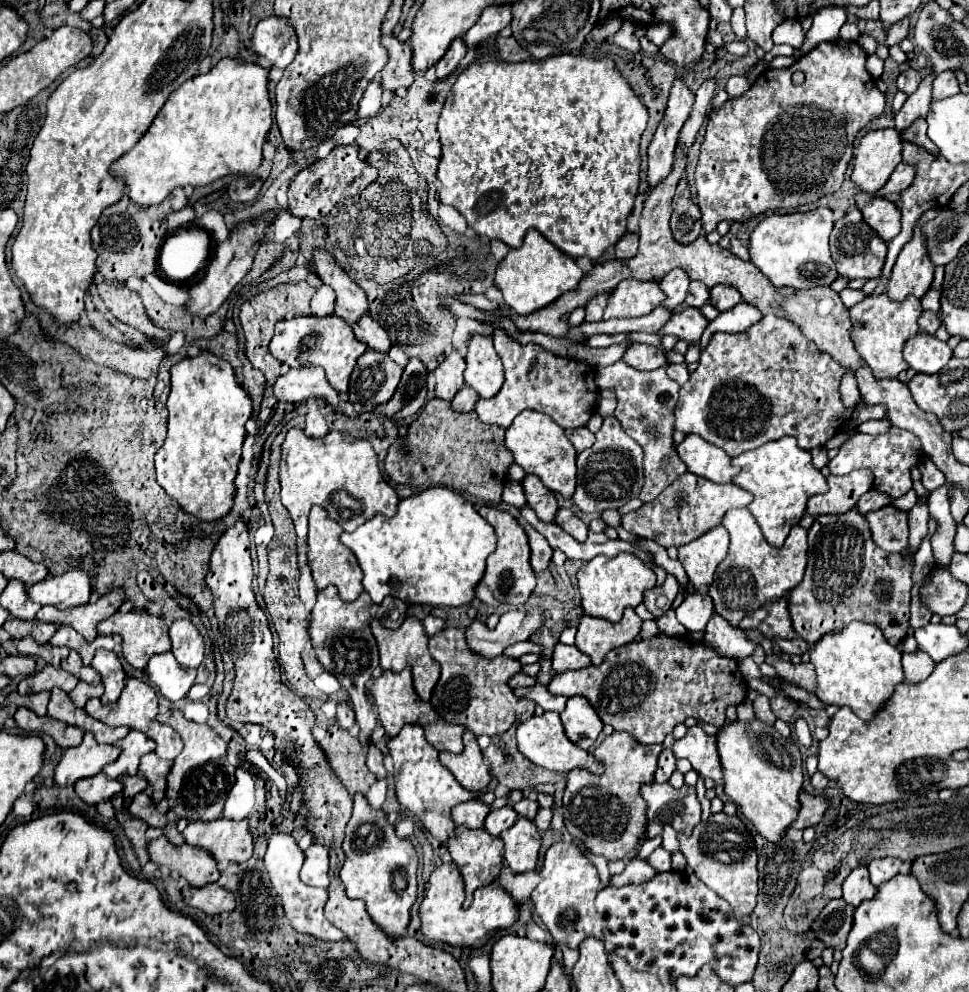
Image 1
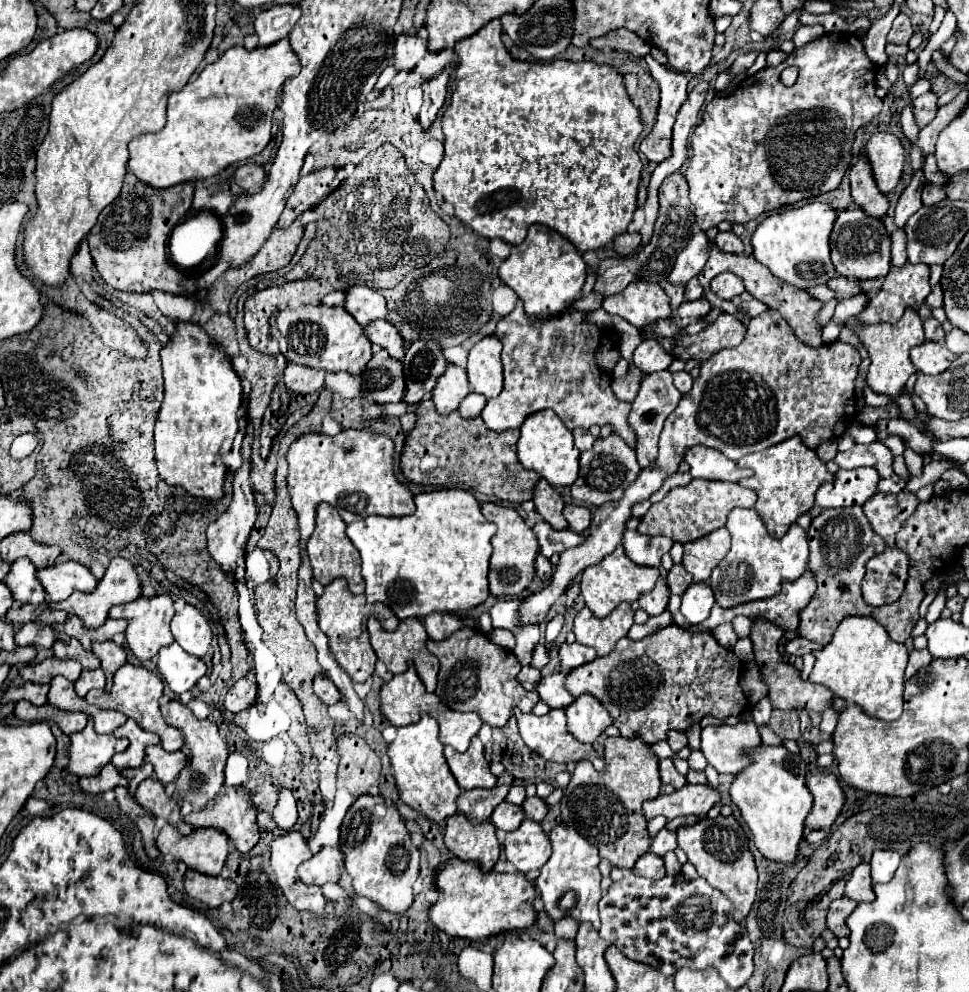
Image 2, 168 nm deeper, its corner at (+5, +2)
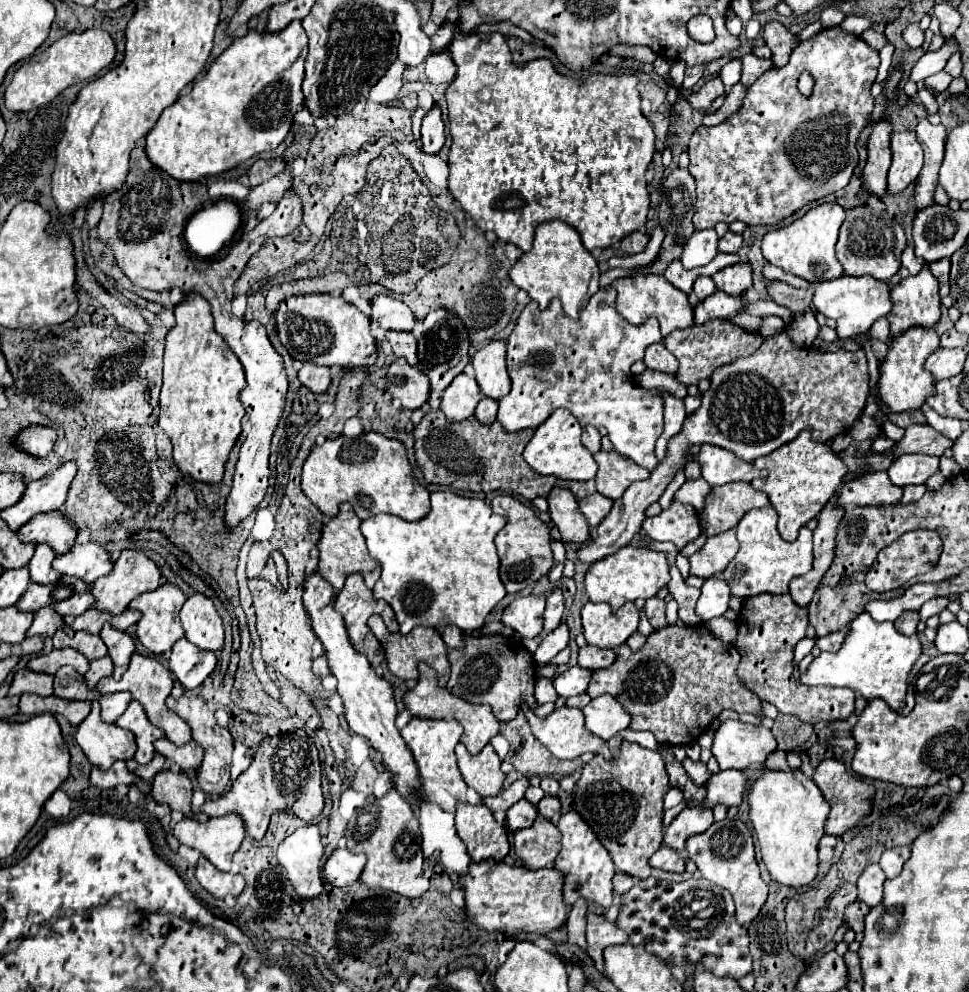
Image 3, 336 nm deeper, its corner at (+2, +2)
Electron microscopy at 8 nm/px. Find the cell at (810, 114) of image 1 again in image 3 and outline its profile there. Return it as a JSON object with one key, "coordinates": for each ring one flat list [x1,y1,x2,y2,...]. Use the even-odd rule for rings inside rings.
{"coordinates":[[835,26,835,28,827,28,827,30,821,30,819,34,815,34,811,40,807,42,801,42,797,46,797,50,791,54,791,60,787,66,783,68,771,68,767,70,765,74,761,74,755,84,751,84,747,88,747,96,743,100,743,106,733,114,729,116,723,124,719,126,713,126,713,128,705,128,705,126,699,126,697,132,691,136,689,140,689,172,691,176,695,178,695,184,697,184,697,202,695,202,695,216,693,216,693,224,697,230,703,230,703,228,715,228,717,222,735,222,735,220,741,220,745,224,763,224,763,226,775,226,779,222,783,222,785,218,793,216,797,210,801,210,803,206,815,202,815,200,821,200,825,198,827,194,831,192,837,192,841,188,845,188,851,180,851,174,859,162,859,154,857,154,857,148,855,148,855,142,861,134,861,130,869,124,869,118,871,118,871,112,873,112,873,96,871,96,871,86,877,78,877,68,879,68,879,52,873,50,867,42,863,42,859,36,855,34,847,34,841,30,841,26],[807,70,811,72,811,76,815,78,815,88,813,88,813,96,803,96,799,90,797,90,797,78,799,74]]}

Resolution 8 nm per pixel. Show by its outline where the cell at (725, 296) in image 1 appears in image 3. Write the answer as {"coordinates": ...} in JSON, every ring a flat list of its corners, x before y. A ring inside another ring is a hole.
{"coordinates":[[739,262,733,266,727,266,719,272,715,272,711,278,715,286,727,294,741,294,747,288,751,288,751,264,749,262]]}

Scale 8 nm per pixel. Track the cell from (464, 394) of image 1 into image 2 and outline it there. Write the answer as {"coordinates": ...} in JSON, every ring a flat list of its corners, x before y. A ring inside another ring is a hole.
{"coordinates":[[470,392,470,394,460,402,458,412,460,412,462,418,476,418,476,416,480,416,484,404,486,404,486,398,484,398,482,394]]}

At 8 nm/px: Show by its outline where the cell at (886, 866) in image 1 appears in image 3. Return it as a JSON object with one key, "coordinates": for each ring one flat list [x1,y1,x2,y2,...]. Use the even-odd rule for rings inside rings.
{"coordinates":[[901,846,901,848,889,848,885,850,885,854,879,860,879,866,883,868,887,878,895,878,901,874,903,864,909,860,911,856,911,848,909,846]]}

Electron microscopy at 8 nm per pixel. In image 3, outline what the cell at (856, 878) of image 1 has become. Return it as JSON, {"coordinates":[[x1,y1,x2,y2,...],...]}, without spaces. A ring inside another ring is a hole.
{"coordinates":[[879,864,867,866,857,882,859,900,863,900,869,906,879,906,883,902,883,882,885,882,885,874,879,868]]}

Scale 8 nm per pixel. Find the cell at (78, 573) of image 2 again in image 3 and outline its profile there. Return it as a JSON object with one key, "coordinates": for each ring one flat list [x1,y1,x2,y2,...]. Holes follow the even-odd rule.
{"coordinates":[[91,540,87,544,75,544,67,554,57,556,53,568,61,574,79,576,87,584,93,584,97,578,107,576,113,570,113,562,101,544]]}

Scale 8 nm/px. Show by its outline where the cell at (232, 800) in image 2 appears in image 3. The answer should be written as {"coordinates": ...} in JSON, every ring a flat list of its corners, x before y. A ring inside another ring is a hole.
{"coordinates":[[295,728,275,734,263,742,253,756,251,766,231,784,231,790,219,796,219,800,207,800,201,810,211,818,237,812,245,820,247,834,253,840,261,840,267,832,269,818,275,812,291,812,305,822,313,822,323,812,325,800,321,790,321,774,323,768,315,742,305,730]]}

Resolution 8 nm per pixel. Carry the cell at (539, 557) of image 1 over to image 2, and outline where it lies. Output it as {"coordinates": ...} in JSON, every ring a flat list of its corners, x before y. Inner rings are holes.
{"coordinates":[[542,554,536,556,536,572,538,572,538,576,540,576,544,582,548,582,550,576,552,576,552,564,550,564,550,560,544,558]]}

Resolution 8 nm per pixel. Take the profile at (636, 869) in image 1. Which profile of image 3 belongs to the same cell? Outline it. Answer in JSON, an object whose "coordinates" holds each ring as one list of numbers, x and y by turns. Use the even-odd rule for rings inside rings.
{"coordinates":[[661,846,651,856,649,862,651,862,651,866,667,870,667,872,685,872,685,858,677,850,673,850,669,846]]}

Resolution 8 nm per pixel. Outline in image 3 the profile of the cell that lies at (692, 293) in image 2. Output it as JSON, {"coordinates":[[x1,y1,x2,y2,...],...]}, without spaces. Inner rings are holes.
{"coordinates":[[699,276,695,280,695,284,693,284,693,292,695,292,697,300,701,302,701,300,705,300,707,296,711,296,715,292,715,284,713,284,713,280,709,276]]}

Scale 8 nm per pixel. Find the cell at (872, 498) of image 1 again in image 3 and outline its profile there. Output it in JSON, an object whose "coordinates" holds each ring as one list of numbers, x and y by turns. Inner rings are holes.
{"coordinates":[[909,454,897,458,887,472,893,484,909,486,909,484,925,484,925,480,933,476,937,468,939,468,939,458,925,454]]}

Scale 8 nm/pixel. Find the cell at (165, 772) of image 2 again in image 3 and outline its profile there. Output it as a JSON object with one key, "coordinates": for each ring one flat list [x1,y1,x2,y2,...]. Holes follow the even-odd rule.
{"coordinates":[[159,738,155,742,155,750,159,754,163,754,165,758,175,760,183,770,199,768,199,764,203,760,203,748,197,742,193,742,193,740,183,744,183,746,177,746,171,740,167,740,167,738]]}

